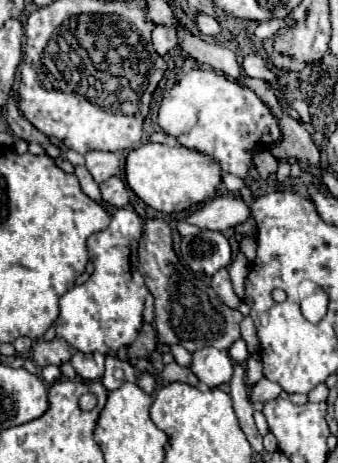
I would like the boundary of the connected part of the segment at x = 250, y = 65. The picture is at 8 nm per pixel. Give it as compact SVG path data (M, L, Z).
M253 55L253 57L247 57L247 61L243 61L243 71L249 75L249 77L257 77L257 79L263 79L267 83L275 81L277 79L277 71L273 71L267 61L263 61L259 55Z

